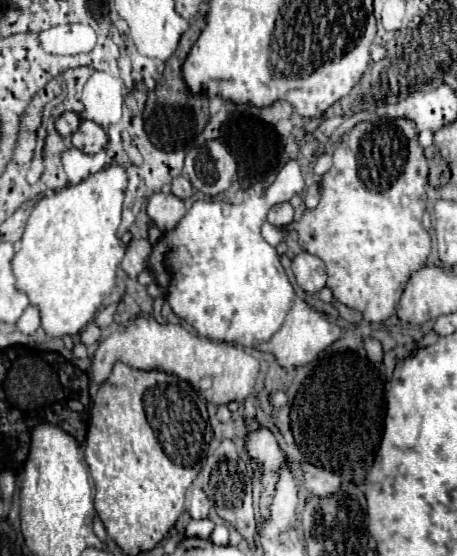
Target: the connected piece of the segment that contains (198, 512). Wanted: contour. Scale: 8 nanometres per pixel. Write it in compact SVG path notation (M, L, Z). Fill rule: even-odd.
M192 488L190 490L190 496L188 496L188 512L194 520L200 520L200 518L206 518L208 516L208 510L210 510L210 500L208 496L204 494L202 488Z

